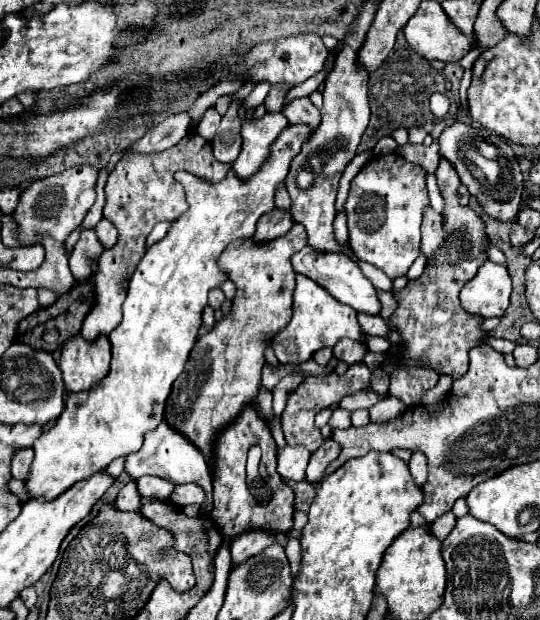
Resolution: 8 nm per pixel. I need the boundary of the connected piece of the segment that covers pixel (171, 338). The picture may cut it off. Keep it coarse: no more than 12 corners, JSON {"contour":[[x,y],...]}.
{"contour":[[314,129],[248,179],[176,173],[188,211],[146,251],[110,373],[32,445],[54,501],[164,421],[220,253],[250,239]]}

